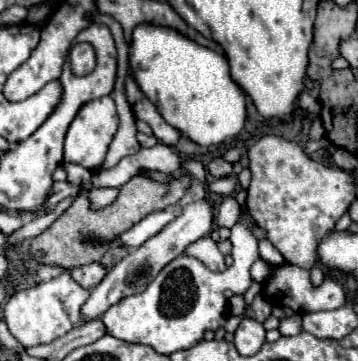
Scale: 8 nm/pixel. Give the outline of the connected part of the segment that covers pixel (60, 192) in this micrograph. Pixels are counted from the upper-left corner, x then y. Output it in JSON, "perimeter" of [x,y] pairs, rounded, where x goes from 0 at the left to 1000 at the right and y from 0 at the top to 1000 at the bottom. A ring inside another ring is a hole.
{"perimeter":[[[151,504],[151,510],[145,510],[140,537],[134,537],[128,560],[123,560],[123,576],[156,571],[168,554],[179,554],[179,548],[190,548],[190,543],[212,537],[218,526],[223,526],[223,521],[212,521],[212,515],[201,515],[201,510],[190,510],[190,504]]]}

